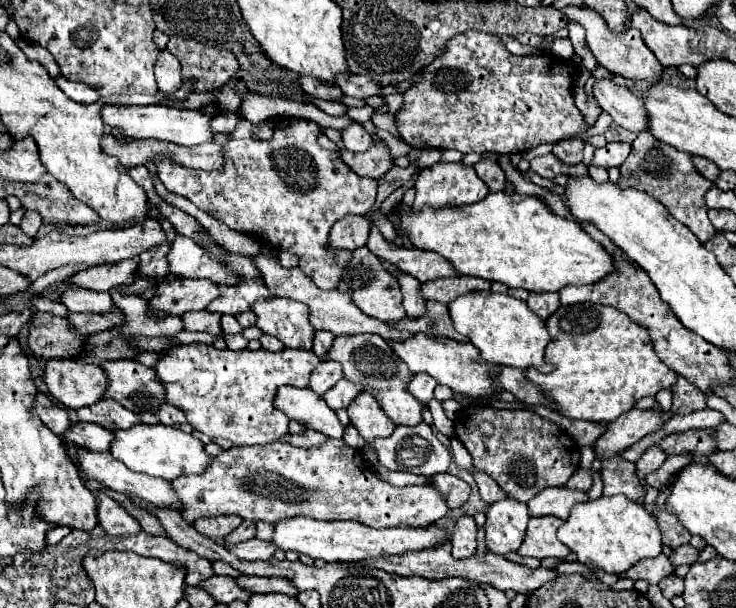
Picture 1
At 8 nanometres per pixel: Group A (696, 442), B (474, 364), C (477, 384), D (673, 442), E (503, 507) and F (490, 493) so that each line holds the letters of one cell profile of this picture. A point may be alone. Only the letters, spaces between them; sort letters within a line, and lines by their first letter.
A D
B C
E
F

